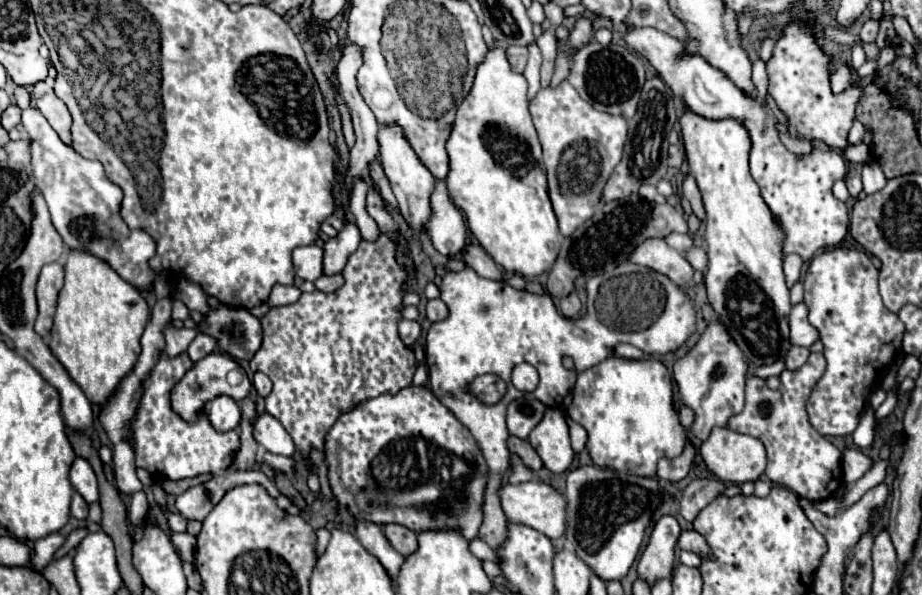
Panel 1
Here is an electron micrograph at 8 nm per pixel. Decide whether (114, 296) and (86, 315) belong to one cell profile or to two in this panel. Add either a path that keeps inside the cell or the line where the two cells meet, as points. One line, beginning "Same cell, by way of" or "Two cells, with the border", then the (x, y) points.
Same cell, by way of (97, 309)

